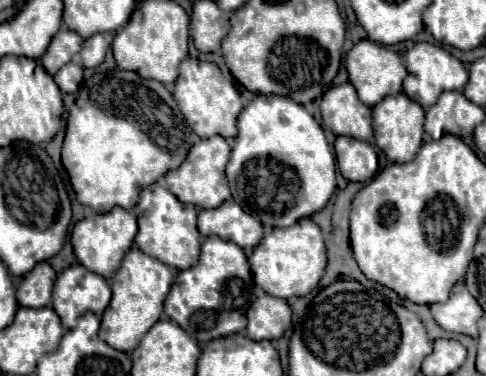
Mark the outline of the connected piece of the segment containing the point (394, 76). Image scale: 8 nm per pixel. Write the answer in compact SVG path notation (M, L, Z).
M360 40L358 44L354 44L354 48L346 54L346 68L348 68L352 86L356 88L360 100L366 106L376 106L384 96L402 92L402 80L408 74L402 58L396 52L376 44L372 40Z

